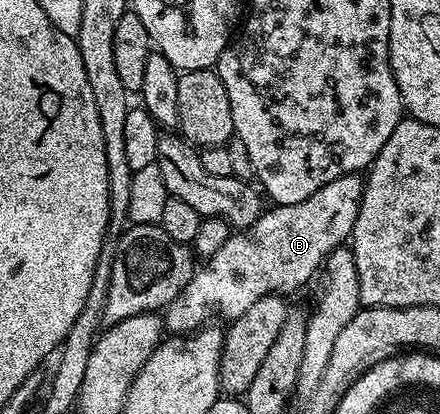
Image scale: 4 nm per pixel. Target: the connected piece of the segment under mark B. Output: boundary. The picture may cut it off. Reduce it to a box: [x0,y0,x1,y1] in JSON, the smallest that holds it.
[165,173,364,336]

